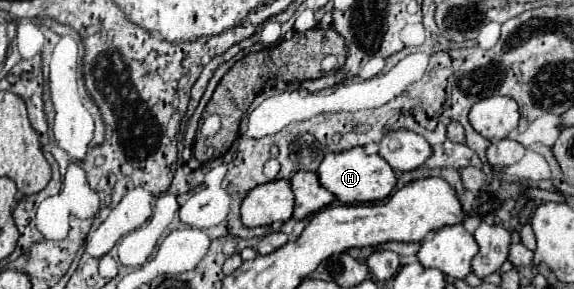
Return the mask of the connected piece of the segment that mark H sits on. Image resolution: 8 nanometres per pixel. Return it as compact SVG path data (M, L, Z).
M351 148L345 152L327 154L317 168L317 178L319 184L325 190L329 190L341 204L363 204L363 202L385 200L397 182L391 166L379 154L367 156L363 148Z

